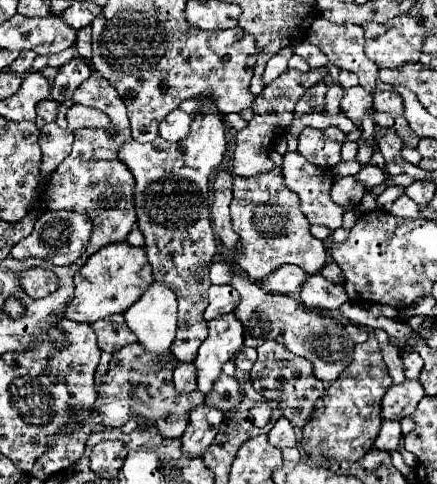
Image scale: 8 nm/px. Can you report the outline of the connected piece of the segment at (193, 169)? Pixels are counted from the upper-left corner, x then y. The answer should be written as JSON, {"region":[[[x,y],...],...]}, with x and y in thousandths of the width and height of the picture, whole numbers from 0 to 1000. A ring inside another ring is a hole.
{"region":[[[485,200],[462,205],[426,287],[389,295],[357,283],[343,295],[288,291],[270,308],[270,329],[311,370],[307,424],[316,473],[334,490],[334,531],[352,552],[352,576],[380,585],[407,614],[407,684],[394,733],[412,750],[439,750],[471,700],[467,638],[476,630],[476,552],[494,523],[490,477],[481,465],[481,370],[499,353],[517,312],[513,254]]]}

